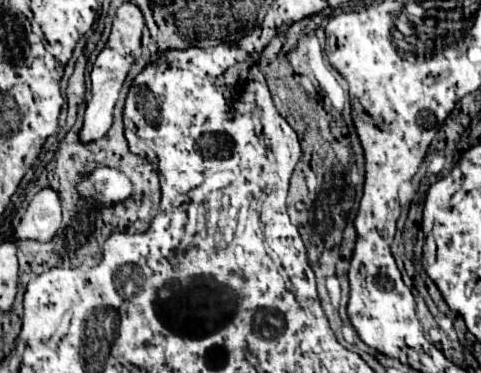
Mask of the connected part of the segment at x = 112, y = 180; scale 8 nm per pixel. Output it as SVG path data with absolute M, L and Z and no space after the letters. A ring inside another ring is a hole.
M101 166L97 168L89 180L83 180L77 190L87 198L97 198L103 204L111 204L117 200L128 198L132 194L131 182L127 176L123 176L123 172L119 172L117 168L107 168Z

